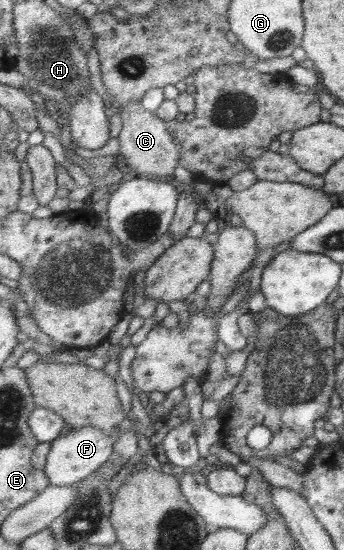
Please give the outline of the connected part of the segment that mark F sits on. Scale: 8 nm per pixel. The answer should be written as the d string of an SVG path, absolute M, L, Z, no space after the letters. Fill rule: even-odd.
M100 428L71 429L66 435L60 435L58 439L51 442L52 447L43 470L49 476L51 485L64 487L78 484L109 461L115 451L115 442L113 436L109 436Z

